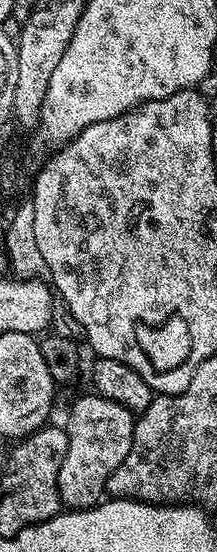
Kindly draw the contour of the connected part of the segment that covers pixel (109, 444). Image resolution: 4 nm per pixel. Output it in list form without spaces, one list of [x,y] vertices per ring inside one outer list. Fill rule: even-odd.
[[[96,394],[88,395],[79,397],[69,412],[67,455],[63,458],[63,466],[59,466],[61,503],[69,510],[92,508],[94,504],[102,503],[103,497],[106,495],[105,483],[107,478],[111,474],[115,474],[119,462],[123,462],[123,458],[127,458],[127,450],[131,450],[131,438],[133,437],[135,423],[134,413],[128,412],[123,406],[119,406],[119,402],[111,402]]]

